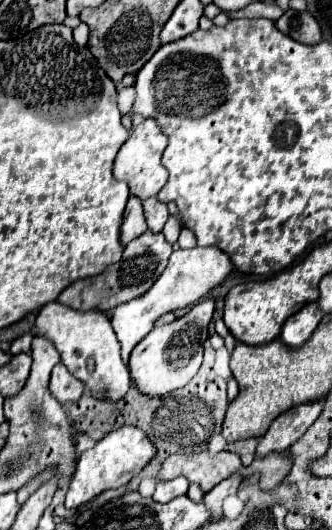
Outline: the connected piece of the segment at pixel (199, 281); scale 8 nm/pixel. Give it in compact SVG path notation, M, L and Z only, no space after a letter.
M215 246L209 248L191 248L191 250L177 250L171 254L167 268L159 276L159 280L151 286L149 292L145 292L139 300L131 300L127 304L121 304L115 308L115 314L111 318L111 326L117 334L117 340L121 342L123 360L129 360L131 350L151 332L153 324L173 310L187 308L191 304L197 304L199 300L213 294L215 288L219 288L227 276L231 274L233 264L225 252L221 252Z

